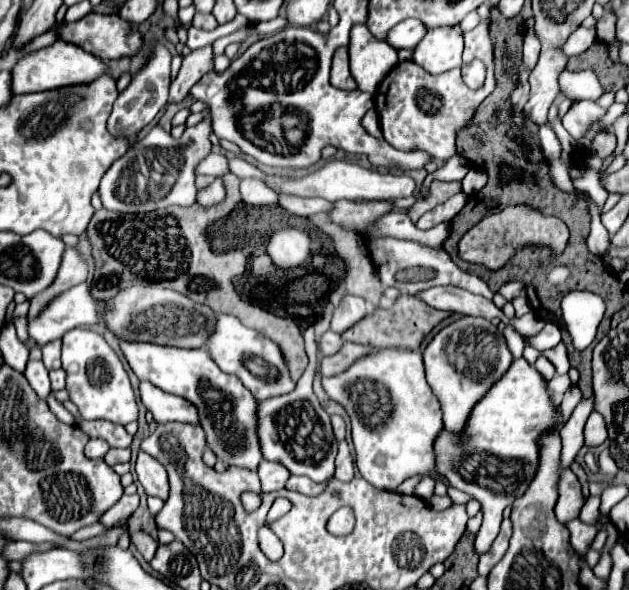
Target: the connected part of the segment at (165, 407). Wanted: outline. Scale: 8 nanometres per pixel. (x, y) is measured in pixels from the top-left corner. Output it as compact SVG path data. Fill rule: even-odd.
M141 382L139 388L141 388L141 402L147 406L147 410L153 412L153 418L157 422L161 424L183 422L201 426L197 406L193 406L189 400L175 394L167 394L149 382Z

